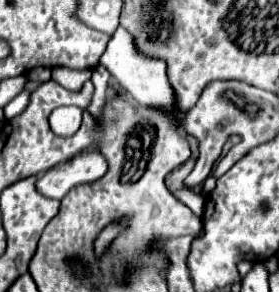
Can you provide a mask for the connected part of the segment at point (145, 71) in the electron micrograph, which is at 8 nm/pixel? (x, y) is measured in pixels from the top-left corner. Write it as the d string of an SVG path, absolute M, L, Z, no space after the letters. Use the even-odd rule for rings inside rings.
M119 27L109 45L107 45L107 51L103 53L101 57L101 63L107 67L107 71L111 73L111 77L125 87L125 91L139 103L139 105L145 105L145 107L167 107L171 109L173 107L173 89L169 87L169 81L167 81L167 73L165 73L165 61L161 59L151 59L151 57L145 57L141 55L135 47L133 47L133 37L123 29Z

